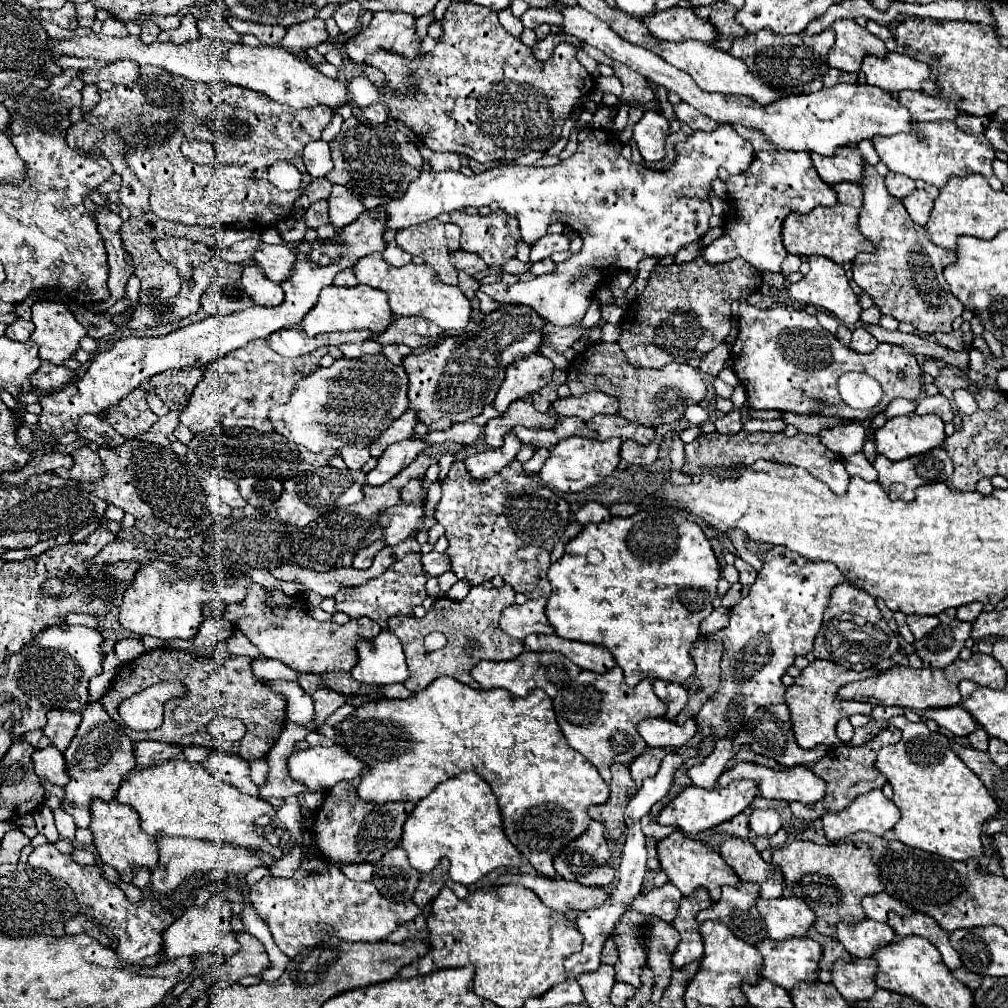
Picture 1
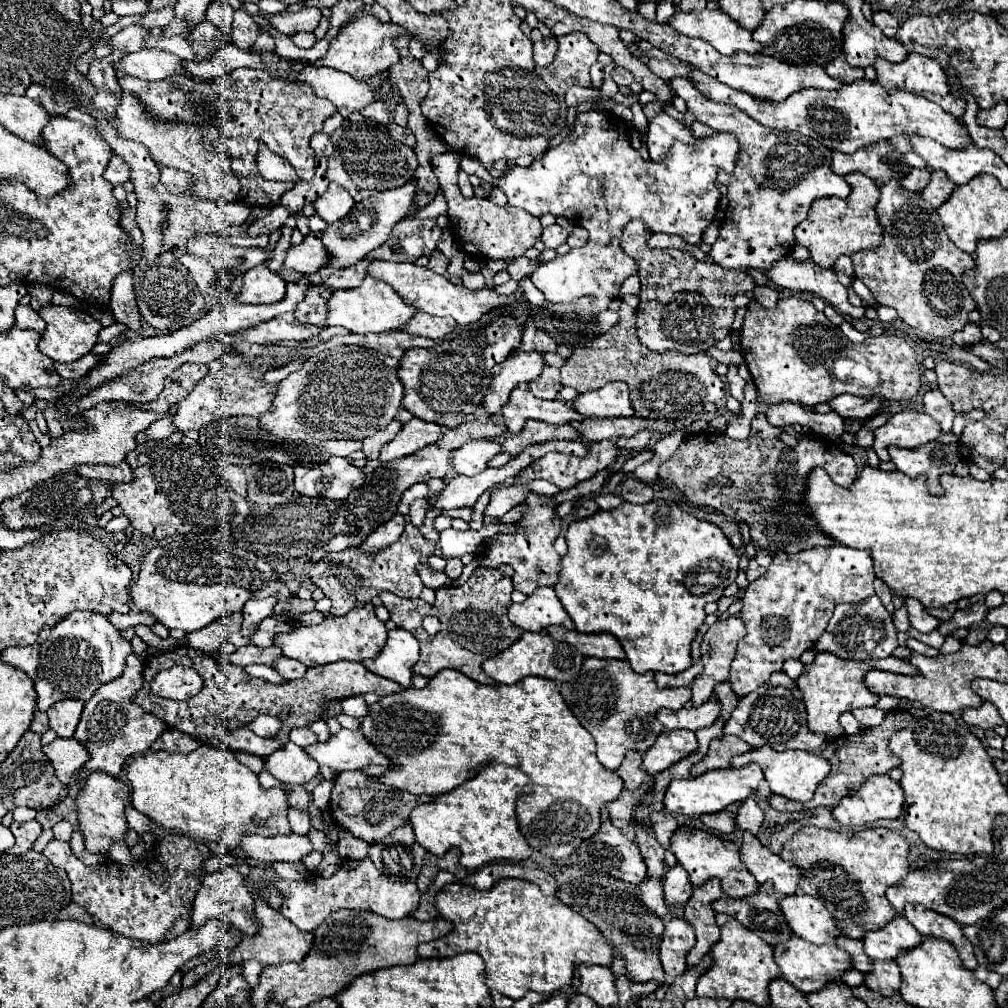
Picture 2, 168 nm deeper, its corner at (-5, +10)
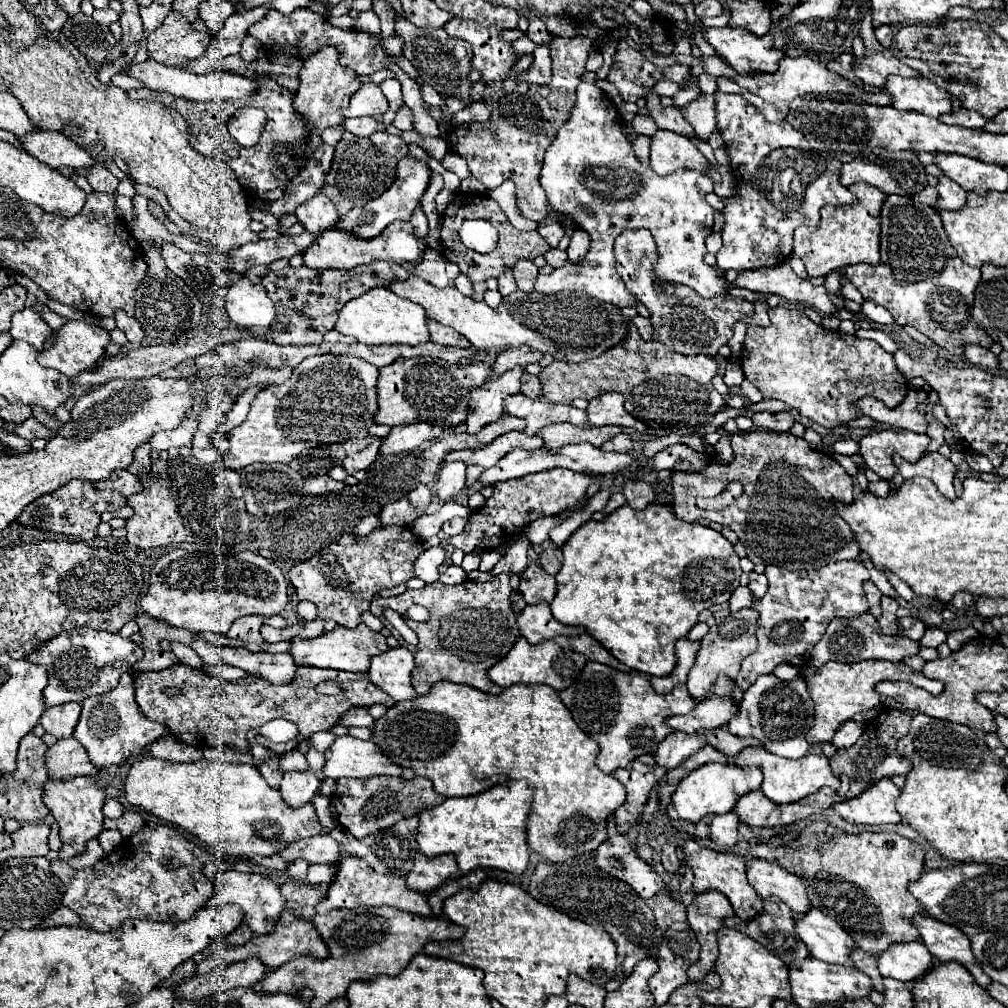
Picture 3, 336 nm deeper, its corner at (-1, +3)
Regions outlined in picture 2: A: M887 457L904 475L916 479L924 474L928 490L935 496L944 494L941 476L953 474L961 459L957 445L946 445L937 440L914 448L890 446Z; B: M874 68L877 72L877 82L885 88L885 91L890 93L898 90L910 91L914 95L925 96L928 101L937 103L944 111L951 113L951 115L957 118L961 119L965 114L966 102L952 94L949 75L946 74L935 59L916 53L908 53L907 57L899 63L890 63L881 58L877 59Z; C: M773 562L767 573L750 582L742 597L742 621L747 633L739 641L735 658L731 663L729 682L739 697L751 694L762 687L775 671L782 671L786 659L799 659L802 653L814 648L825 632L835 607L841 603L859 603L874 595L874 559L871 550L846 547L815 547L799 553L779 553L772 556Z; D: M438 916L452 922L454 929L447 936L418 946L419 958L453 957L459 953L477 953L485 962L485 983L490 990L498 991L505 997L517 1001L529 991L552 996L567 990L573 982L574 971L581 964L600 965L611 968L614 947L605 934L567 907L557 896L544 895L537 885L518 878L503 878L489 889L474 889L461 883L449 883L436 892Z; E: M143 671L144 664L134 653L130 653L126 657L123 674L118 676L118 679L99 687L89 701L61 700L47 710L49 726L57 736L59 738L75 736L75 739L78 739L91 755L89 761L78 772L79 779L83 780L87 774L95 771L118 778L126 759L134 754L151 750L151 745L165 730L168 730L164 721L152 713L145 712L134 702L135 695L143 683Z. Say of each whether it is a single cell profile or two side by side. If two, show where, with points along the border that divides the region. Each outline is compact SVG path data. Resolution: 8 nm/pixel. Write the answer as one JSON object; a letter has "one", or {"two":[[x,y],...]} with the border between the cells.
{"A":"one","B":{"two":[[951,92],[940,95],[925,91],[921,94]]},"C":"one","D":"one","E":{"two":[[85,702],[80,712],[74,735]]}}

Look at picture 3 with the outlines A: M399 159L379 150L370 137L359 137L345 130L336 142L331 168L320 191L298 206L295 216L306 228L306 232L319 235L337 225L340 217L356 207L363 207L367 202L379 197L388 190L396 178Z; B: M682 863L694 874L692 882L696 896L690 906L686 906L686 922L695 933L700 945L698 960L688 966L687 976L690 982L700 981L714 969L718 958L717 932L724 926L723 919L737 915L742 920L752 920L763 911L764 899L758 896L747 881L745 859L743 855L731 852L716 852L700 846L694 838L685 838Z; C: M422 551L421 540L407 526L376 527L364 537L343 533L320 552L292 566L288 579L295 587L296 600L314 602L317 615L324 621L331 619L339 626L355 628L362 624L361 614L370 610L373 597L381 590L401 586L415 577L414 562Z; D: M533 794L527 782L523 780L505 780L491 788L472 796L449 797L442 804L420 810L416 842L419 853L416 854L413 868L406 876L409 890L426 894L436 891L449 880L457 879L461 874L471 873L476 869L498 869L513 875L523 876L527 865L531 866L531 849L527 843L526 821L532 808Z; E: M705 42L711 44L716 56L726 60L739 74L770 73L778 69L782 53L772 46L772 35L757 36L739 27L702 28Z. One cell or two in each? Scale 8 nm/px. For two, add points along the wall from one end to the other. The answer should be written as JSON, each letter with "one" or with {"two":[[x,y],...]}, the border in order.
{"A":{"two":[[319,191],[329,198],[340,216]]},"B":{"two":[[696,894],[711,889],[719,891],[727,899],[735,914]]},"C":"one","D":{"two":[[420,850],[428,857],[434,857],[442,853],[452,854],[461,873]]},"E":"one"}

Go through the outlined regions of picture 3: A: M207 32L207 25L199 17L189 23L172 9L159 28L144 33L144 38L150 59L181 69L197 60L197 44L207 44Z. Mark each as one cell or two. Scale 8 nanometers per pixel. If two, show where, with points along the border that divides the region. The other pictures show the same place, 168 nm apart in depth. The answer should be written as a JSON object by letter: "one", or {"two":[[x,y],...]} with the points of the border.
{"A":"one"}

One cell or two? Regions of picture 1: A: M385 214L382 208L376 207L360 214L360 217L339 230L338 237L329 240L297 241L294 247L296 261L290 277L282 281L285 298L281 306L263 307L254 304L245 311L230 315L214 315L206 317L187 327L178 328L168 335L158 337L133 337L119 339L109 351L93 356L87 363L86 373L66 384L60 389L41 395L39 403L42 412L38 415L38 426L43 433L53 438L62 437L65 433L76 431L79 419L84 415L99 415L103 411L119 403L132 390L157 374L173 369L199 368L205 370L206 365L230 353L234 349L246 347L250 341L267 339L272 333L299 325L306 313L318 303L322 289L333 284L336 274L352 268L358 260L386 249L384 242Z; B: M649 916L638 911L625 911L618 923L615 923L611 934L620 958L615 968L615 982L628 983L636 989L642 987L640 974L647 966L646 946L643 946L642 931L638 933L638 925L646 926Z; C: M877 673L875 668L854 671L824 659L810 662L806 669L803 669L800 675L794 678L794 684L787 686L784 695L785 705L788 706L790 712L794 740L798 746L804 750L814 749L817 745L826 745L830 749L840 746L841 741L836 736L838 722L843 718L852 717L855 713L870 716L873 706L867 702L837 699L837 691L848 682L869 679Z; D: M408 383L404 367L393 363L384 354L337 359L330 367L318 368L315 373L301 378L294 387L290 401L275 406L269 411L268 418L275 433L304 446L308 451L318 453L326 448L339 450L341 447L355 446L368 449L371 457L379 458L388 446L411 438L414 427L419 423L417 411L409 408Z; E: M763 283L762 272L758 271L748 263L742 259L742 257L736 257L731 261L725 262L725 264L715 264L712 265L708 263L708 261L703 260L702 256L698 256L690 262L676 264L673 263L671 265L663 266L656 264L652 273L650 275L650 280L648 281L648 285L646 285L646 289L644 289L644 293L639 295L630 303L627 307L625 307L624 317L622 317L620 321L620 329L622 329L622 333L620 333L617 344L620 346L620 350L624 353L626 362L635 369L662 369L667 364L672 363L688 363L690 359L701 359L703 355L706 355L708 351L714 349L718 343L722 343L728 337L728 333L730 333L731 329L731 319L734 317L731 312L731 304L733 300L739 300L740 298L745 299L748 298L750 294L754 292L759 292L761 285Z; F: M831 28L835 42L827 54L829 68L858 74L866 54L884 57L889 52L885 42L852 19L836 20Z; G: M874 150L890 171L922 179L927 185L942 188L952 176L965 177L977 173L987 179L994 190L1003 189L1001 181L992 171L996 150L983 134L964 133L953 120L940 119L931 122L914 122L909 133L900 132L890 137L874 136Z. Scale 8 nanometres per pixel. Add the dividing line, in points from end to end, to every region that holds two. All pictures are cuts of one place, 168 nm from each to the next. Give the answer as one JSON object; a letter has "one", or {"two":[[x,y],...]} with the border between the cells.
{"A":"one","B":"one","C":"one","D":{"two":[[408,407],[387,428],[368,448]]},"E":"one","F":"one","G":"one"}

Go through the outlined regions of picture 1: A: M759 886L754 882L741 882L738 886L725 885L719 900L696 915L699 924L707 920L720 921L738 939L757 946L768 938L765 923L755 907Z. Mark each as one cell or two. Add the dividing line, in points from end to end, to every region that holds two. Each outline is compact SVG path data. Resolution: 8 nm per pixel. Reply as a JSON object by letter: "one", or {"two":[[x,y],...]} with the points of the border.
{"A":"one"}

